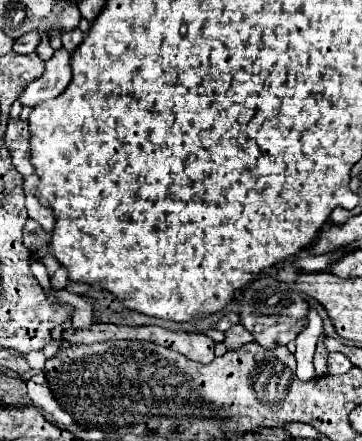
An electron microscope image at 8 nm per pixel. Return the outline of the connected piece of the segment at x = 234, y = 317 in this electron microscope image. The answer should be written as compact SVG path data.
M228 312L228 314L222 314L222 318L214 324L214 328L216 330L220 330L220 332L226 332L232 324L238 324L240 322L240 318L238 318L238 314L234 314L234 312Z

